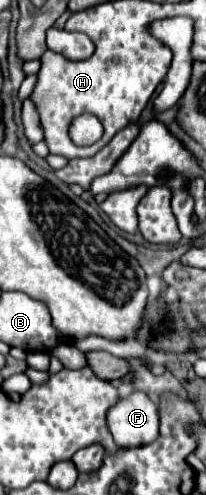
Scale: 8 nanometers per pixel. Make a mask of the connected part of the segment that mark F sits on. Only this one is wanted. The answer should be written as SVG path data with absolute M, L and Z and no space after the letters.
M132 392L108 410L108 428L120 448L136 448L158 438L158 406L144 392Z

